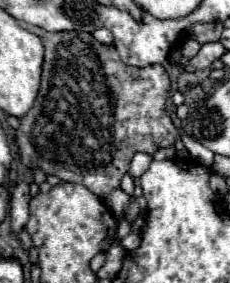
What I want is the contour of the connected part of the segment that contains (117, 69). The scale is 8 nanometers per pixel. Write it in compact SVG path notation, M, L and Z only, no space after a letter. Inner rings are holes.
M20 23L36 33L46 49L42 85L32 109L20 119L16 141L22 163L30 169L42 169L46 175L56 175L68 183L80 183L98 197L106 197L120 187L120 179L128 171L134 153L156 153L162 147L172 147L180 137L164 105L170 91L170 79L162 65L134 69L126 65L112 45L98 43L90 33L50 33L42 27Z

